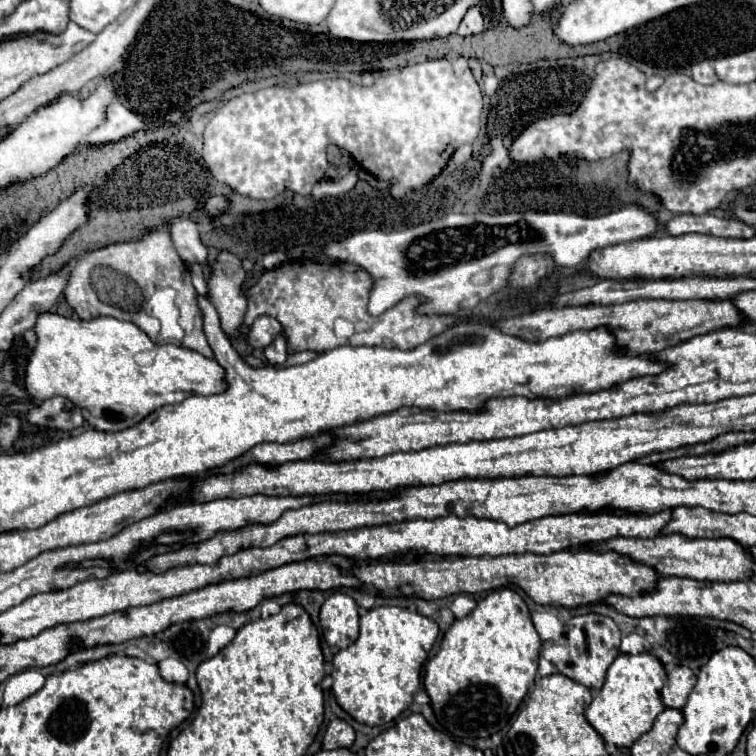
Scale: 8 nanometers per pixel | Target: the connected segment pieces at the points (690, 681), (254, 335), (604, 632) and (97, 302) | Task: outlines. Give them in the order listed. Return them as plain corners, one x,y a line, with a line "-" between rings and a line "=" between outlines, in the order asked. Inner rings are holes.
675,666
671,672
669,672
669,682
667,686
661,690
661,696
663,696
663,702
667,708
677,708
681,710
687,702
687,696
689,692
693,690
695,686
695,674
691,672
691,668
687,666
=
259,316
253,322
253,326
249,328
245,342
251,344
253,348
265,348
267,344
271,344
271,340
277,334
283,334
281,324
275,318
271,318
271,316
=
599,614
573,616
565,624
565,634
561,636
561,640
543,642
541,656
553,662
563,676
587,686
589,690
599,690
605,682
607,668
621,654
619,640
621,640
621,632
611,618
599,616
=
159,230
143,236
139,242
111,244
107,248
83,254
81,258
77,258
75,266
71,268
63,294
67,304
75,310
75,314
81,320
91,320
97,316
113,316
117,320
133,322
141,330
149,330
149,314
145,312
145,302
159,289
163,290
166,287
175,289
179,298
179,310
181,310
179,324
185,330
185,338
181,340
181,346
189,350
195,348
207,358
211,358
213,352
203,332
203,318
197,306
197,292
187,272
189,270
179,258
169,232
-
121,288
129,288
129,290
121,290

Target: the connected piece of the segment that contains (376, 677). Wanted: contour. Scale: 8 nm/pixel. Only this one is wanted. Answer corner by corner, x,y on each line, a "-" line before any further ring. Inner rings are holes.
381,606
381,608
369,610
365,616
361,616
359,638
345,650
339,650
333,658
331,678
333,678
333,692
335,692
339,706
345,712
349,712
357,722
369,724
369,726
387,724
393,718
397,718
403,710
411,706
413,696
421,686
421,668
437,636
439,636
437,624
419,612
411,612
399,606

